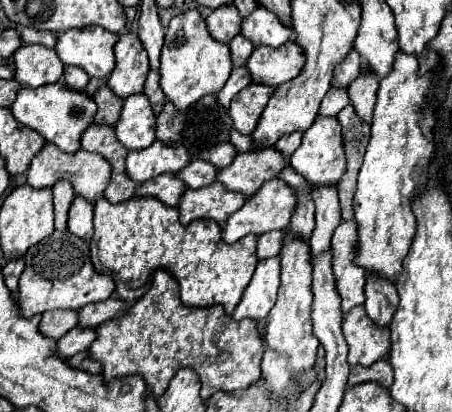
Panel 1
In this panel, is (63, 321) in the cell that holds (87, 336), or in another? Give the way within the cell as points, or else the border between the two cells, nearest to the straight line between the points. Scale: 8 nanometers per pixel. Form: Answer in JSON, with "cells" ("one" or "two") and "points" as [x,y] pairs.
{"cells":"two","points":[[57,341],[61,339],[63,335],[66,335],[69,331],[71,331],[71,329],[74,329],[76,326],[78,326]]}

